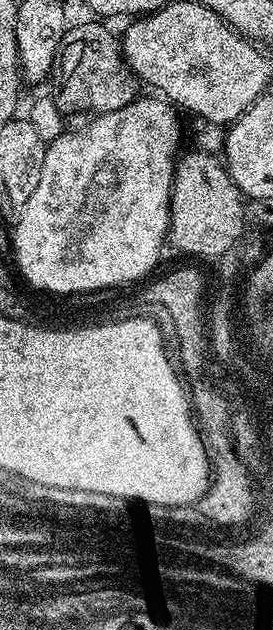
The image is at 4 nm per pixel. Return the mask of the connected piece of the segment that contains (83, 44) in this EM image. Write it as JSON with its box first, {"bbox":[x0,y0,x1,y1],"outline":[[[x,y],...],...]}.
{"bbox":[53,21,141,116],"outline":[[[102,21],[79,22],[68,25],[61,57],[57,62],[59,87],[53,91],[57,108],[64,116],[83,114],[91,110],[92,115],[117,112],[134,98],[140,97],[141,83],[123,59],[123,48],[117,34],[114,34]]]}

